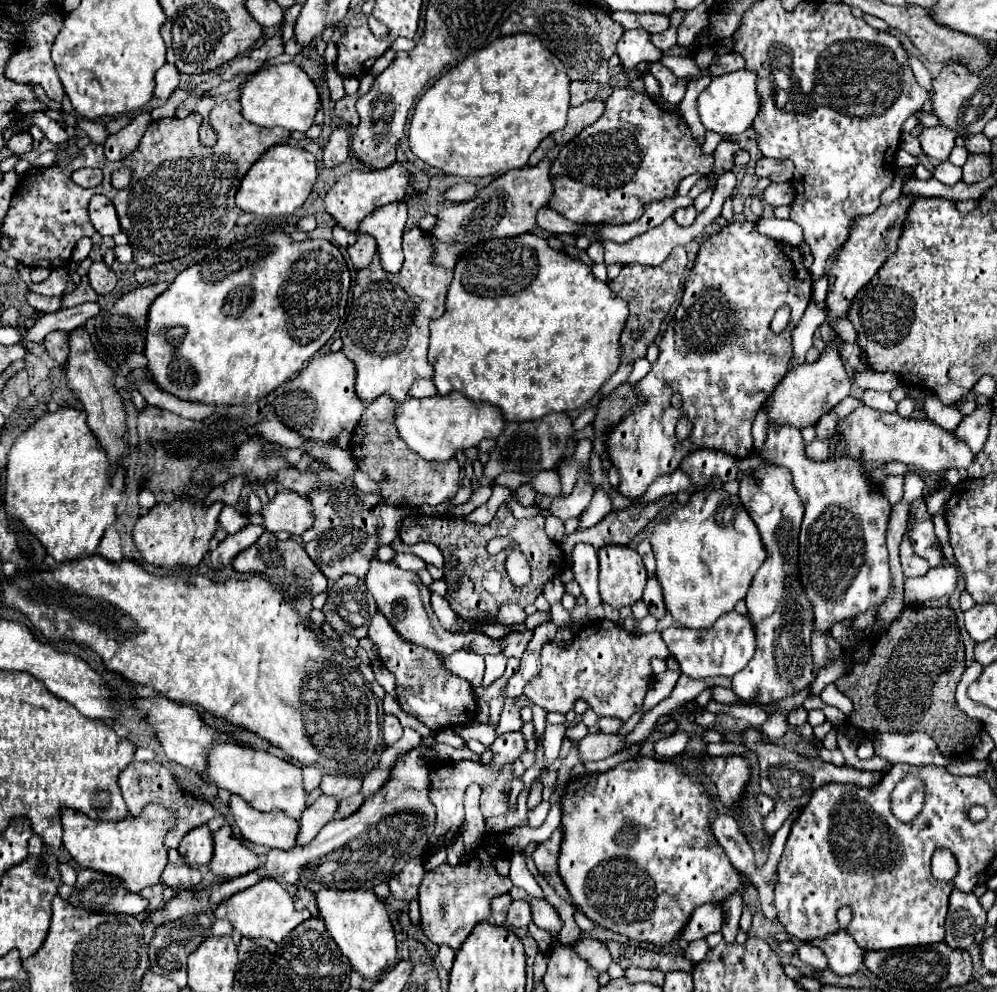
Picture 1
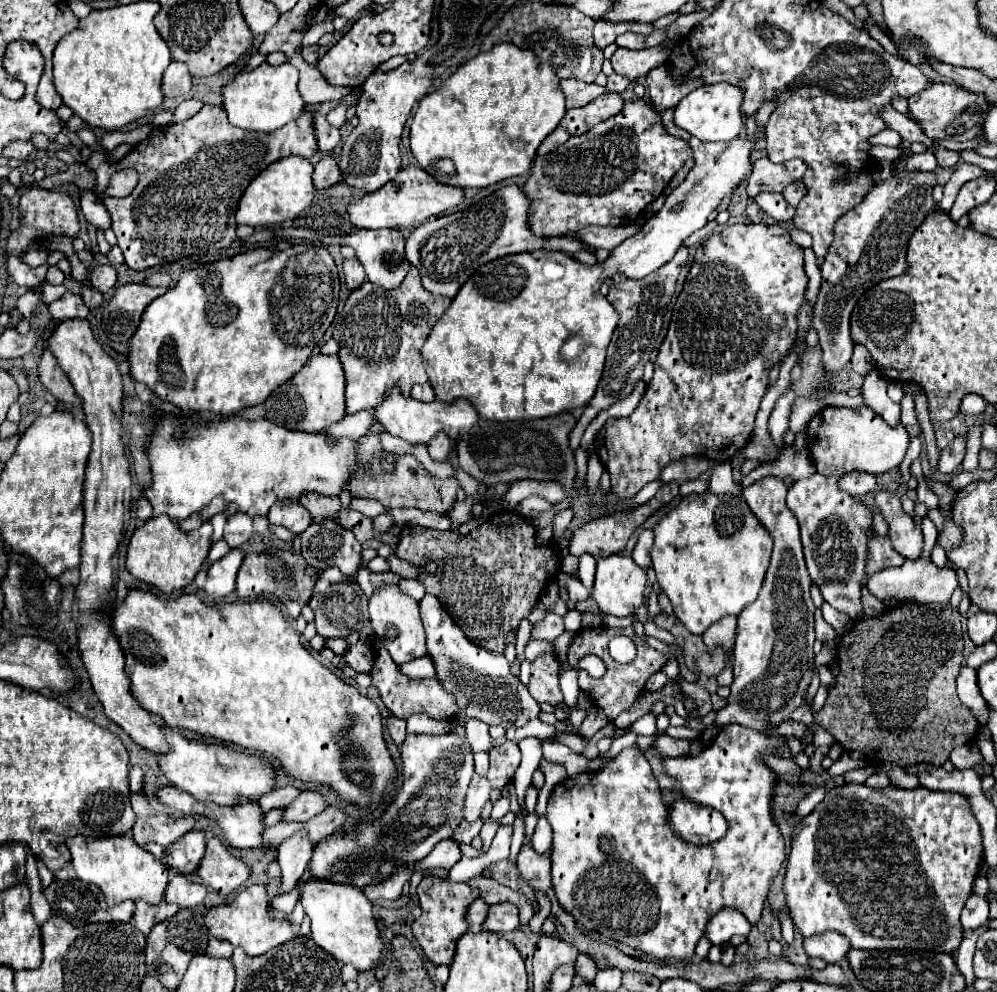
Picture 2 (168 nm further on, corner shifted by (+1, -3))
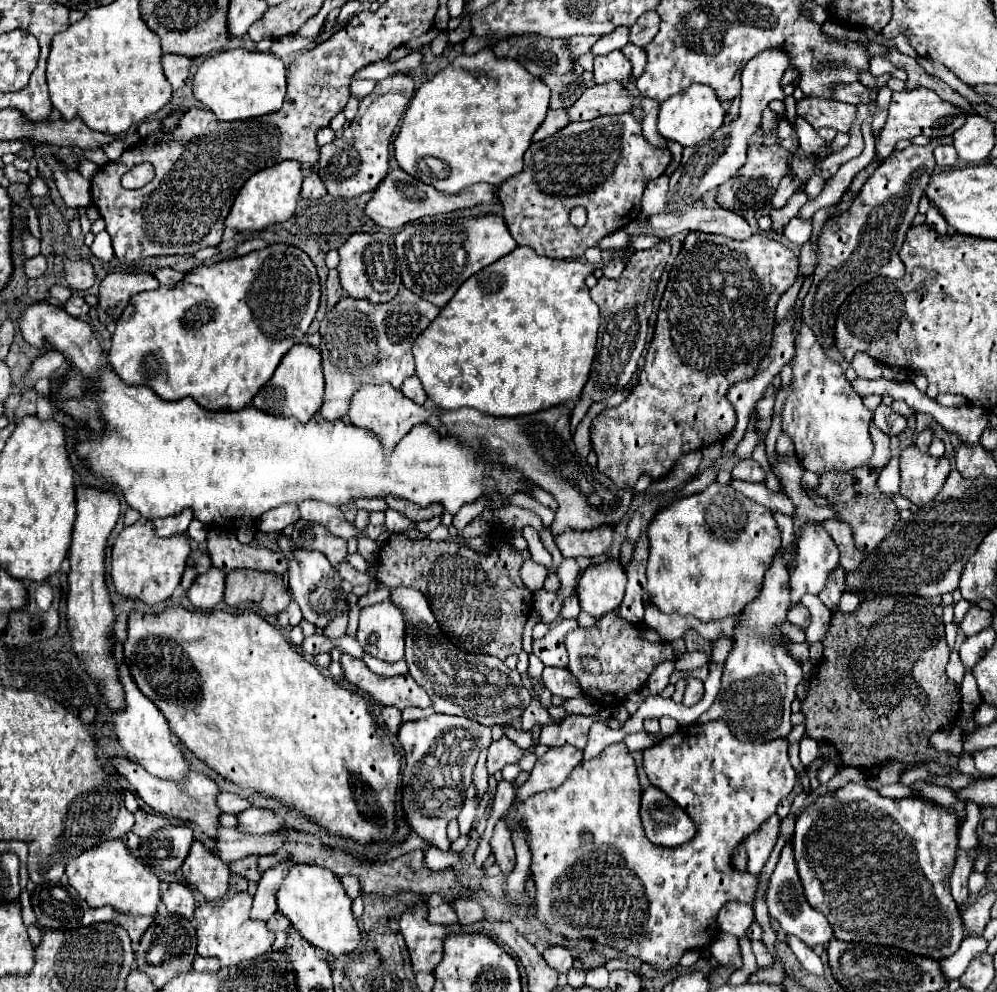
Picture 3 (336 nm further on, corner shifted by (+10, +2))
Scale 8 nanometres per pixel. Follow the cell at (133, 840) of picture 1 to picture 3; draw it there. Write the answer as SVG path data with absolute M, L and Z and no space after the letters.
M114 839L104 841L80 857L68 861L66 867L68 883L78 891L78 895L90 905L90 907L102 907L110 905L116 909L116 913L128 913L128 915L156 915L158 903L160 903L160 879L140 861L140 857L132 855L128 847Z

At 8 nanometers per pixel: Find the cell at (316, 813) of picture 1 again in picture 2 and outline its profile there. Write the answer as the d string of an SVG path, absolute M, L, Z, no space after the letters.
M299 830L299 834L293 834L287 840L283 840L277 850L277 862L283 878L281 890L289 892L295 886L295 882L303 876L303 870L311 858L313 842L307 838L307 834L303 834L303 830Z

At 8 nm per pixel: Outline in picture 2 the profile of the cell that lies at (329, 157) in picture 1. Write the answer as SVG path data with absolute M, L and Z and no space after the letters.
M331 154L323 156L323 160L319 160L319 162L315 164L315 174L313 174L313 184L315 184L315 188L317 188L317 190L329 188L329 186L337 184L339 180L341 180L341 174L339 174L339 164L337 164L337 160L335 160Z

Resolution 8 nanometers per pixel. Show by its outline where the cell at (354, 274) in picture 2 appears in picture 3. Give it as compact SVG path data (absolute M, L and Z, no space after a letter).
M332 269L328 273L328 281L326 281L326 297L328 297L328 307L334 307L340 299L342 299L344 291L340 287L340 281L338 281L338 271Z

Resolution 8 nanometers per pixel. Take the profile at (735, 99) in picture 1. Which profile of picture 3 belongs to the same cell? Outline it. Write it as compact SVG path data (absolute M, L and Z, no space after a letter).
M690 85L690 89L670 97L668 101L664 101L660 105L660 115L658 115L658 133L668 139L668 141L676 141L682 147L690 147L690 145L698 145L704 139L710 139L712 133L724 123L724 107L718 101L718 97L714 95L714 89L710 89L708 85Z

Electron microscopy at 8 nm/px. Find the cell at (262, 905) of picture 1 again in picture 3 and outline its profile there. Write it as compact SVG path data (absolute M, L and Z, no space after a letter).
M236 893L218 905L200 905L196 907L196 937L198 937L198 955L200 957L216 957L222 969L234 967L242 961L256 959L270 951L274 943L274 933L266 929L266 923L250 919L252 895Z

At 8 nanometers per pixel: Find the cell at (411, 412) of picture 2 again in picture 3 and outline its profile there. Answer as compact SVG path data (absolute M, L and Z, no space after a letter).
M364 385L354 393L354 397L350 399L350 407L348 407L350 423L372 431L386 449L394 447L412 425L424 423L432 413L436 413L436 407L416 405L414 401L410 401L402 391L394 389L392 385Z

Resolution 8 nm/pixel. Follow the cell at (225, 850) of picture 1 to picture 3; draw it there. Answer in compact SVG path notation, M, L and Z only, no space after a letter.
M194 841L190 847L190 853L182 865L182 873L184 879L208 901L218 901L228 891L228 865L214 857L214 853L210 853L200 841Z

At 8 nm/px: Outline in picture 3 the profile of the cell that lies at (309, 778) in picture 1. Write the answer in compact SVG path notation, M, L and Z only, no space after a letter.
M218 793L216 805L222 813L240 813L250 807L250 801L242 799L238 795L232 795L232 793Z

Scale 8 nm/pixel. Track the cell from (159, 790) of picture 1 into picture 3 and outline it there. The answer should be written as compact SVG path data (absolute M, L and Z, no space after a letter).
M138 809L134 813L136 817L136 823L134 823L134 833L140 835L140 837L148 837L150 833L154 833L156 829L164 827L166 825L166 817L164 815L158 815L158 813L150 813L150 811L144 811L144 809Z

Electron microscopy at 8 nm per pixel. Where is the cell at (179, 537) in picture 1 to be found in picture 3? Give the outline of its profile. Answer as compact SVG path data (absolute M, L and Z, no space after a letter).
M138 521L130 527L124 527L112 545L110 557L110 577L116 593L124 599L138 599L146 605L164 603L180 585L188 553L188 535L174 535L162 539L154 533L150 521Z

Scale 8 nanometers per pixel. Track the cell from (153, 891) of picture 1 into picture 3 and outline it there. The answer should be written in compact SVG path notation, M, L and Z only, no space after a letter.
M118 915L116 917L116 921L128 931L128 935L130 935L130 939L136 943L136 941L140 941L140 937L142 937L142 933L150 927L150 923L152 923L152 917L132 917L132 915Z

